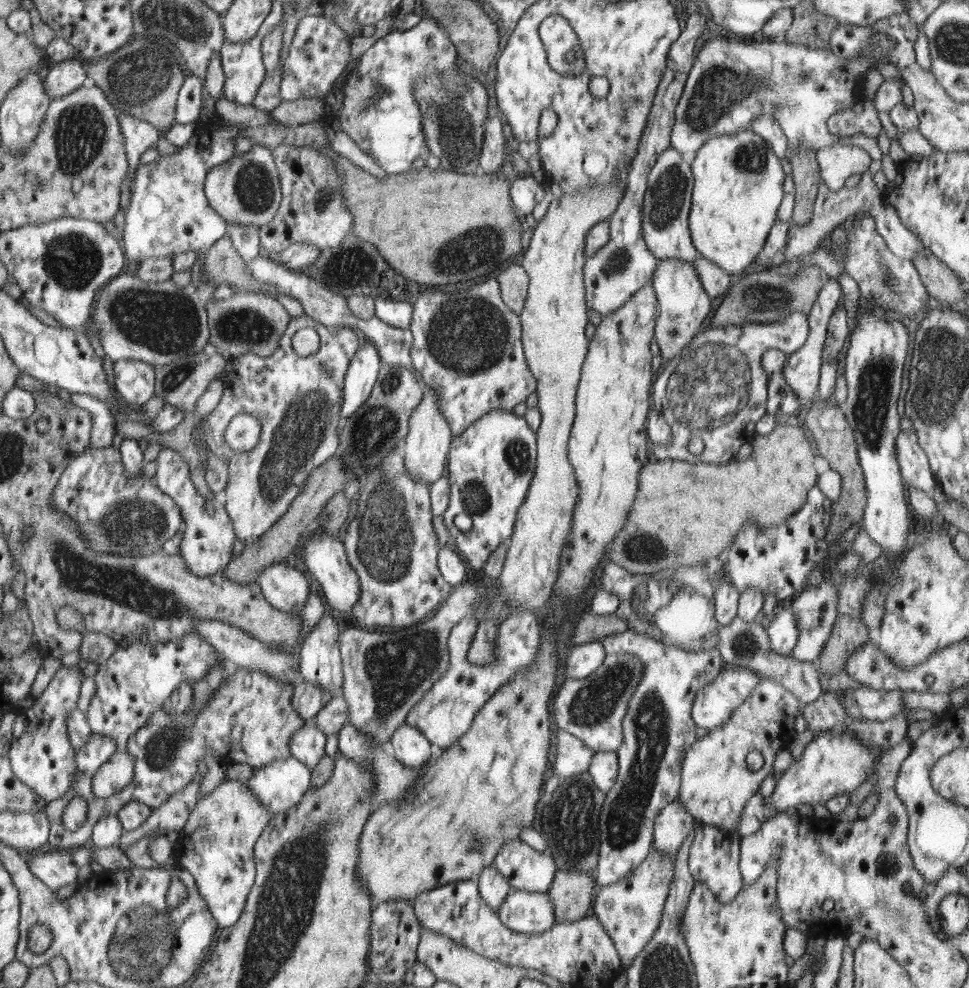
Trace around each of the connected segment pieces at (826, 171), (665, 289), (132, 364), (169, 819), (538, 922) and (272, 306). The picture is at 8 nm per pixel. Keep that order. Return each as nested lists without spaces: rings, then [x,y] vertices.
[[[830,145],[816,151],[816,162],[820,166],[821,181],[826,182],[832,192],[836,192],[844,187],[844,182],[850,176],[863,175],[868,171],[872,158],[857,146]]]
[[[675,259],[664,260],[654,270],[652,286],[658,297],[659,318],[656,321],[655,341],[660,346],[663,363],[672,361],[686,350],[690,340],[698,334],[704,320],[712,312],[712,300],[702,290],[702,282],[696,274],[694,264]]]
[[[120,360],[114,363],[115,388],[121,398],[143,406],[155,394],[157,369],[140,360]]]
[[[199,772],[197,778],[182,792],[171,795],[163,806],[153,809],[148,820],[134,830],[124,831],[121,846],[127,851],[132,844],[136,844],[142,838],[152,834],[152,832],[179,832],[184,828],[190,812],[198,800],[198,787],[202,776]]]
[[[511,889],[498,908],[498,916],[514,933],[542,934],[556,924],[548,893]]]
[[[239,291],[228,300],[209,299],[206,308],[211,330],[208,344],[214,346],[216,352],[219,352],[228,363],[243,354],[271,356],[278,348],[280,338],[287,330],[291,318],[280,302],[260,293]]]

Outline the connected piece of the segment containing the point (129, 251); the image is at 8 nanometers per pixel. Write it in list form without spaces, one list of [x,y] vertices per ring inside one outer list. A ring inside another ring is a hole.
[[[216,116],[206,123],[196,122],[196,128],[187,144],[180,146],[176,152],[161,156],[154,163],[138,166],[136,180],[132,189],[132,198],[125,210],[126,226],[124,228],[124,255],[128,261],[146,258],[159,258],[180,254],[182,252],[199,252],[208,250],[210,246],[228,234],[229,227],[223,217],[211,207],[206,195],[206,178],[212,168],[220,166],[232,159],[236,154],[236,139],[243,127],[240,123],[230,123],[224,117]]]

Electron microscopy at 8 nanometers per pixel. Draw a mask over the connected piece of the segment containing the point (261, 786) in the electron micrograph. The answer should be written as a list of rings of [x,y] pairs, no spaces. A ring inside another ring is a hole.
[[[286,757],[283,759],[276,759],[271,764],[260,769],[255,768],[255,772],[250,780],[247,782],[250,791],[270,809],[274,811],[277,816],[283,815],[288,809],[296,806],[300,799],[307,793],[311,787],[312,769],[308,765],[303,764],[300,759],[296,757]]]

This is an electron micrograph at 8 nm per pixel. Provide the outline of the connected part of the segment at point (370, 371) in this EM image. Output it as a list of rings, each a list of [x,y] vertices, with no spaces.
[[[366,338],[364,347],[356,351],[346,375],[344,404],[342,404],[344,418],[356,414],[360,406],[368,400],[376,380],[379,379],[382,363],[376,345],[372,343],[372,339]]]

